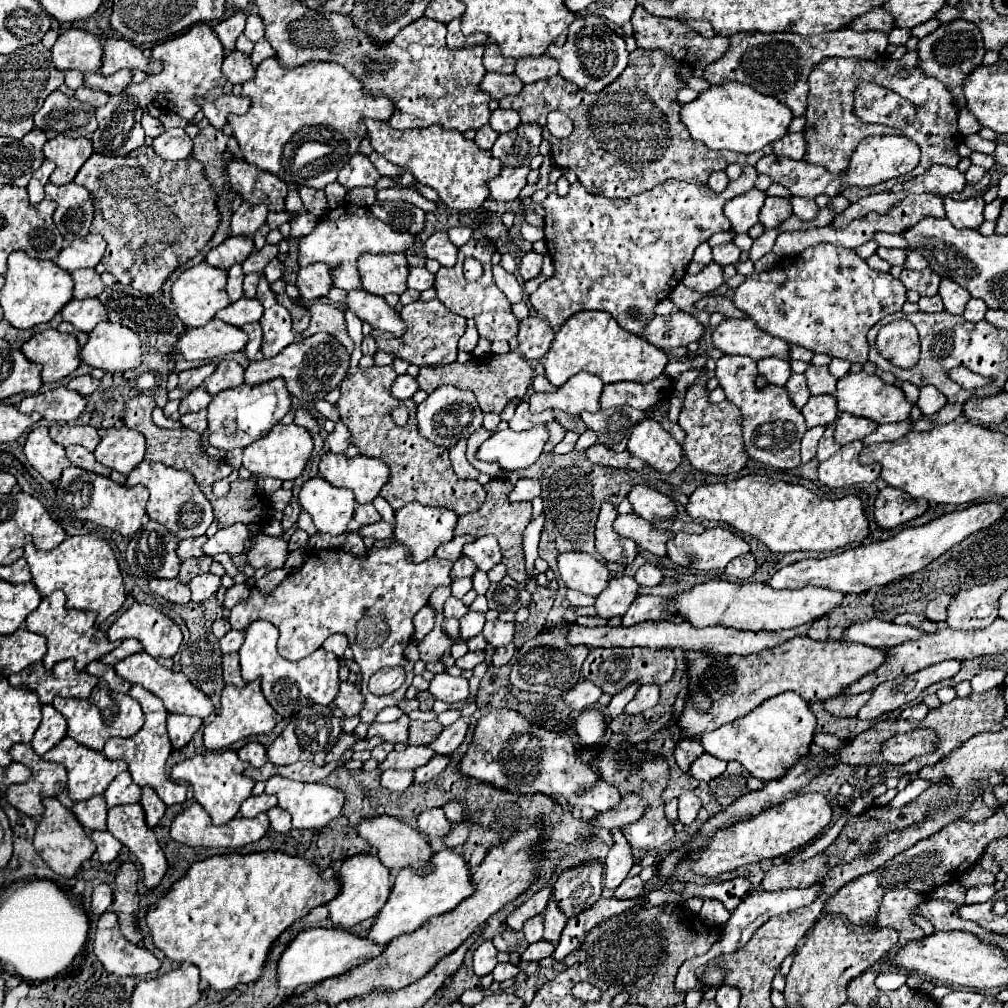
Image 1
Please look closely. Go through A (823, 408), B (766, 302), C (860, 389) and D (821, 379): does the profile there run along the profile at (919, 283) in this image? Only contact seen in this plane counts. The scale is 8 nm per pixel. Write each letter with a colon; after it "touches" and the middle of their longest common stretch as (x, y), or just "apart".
A: apart
B: touches (902, 283)
C: apart
D: apart

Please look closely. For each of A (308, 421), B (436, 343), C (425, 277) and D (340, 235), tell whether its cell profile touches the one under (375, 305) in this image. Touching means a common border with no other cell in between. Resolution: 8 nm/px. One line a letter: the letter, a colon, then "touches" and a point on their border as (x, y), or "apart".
A: apart
B: touches (390, 332)
C: apart
D: touches (354, 290)

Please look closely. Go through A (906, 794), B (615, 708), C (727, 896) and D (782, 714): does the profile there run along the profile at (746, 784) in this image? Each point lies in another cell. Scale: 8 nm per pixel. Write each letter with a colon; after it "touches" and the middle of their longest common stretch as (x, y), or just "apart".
A: apart
B: apart
C: apart
D: touches (746, 770)

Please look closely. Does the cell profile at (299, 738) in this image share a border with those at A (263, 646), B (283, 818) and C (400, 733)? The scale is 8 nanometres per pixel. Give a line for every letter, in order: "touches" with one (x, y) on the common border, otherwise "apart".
A: touches (311, 705)
B: apart
C: apart

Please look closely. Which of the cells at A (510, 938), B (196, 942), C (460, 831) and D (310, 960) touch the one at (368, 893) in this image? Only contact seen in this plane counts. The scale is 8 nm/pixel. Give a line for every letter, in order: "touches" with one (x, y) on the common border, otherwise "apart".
A: apart
B: touches (339, 889)
C: apart
D: touches (340, 926)

